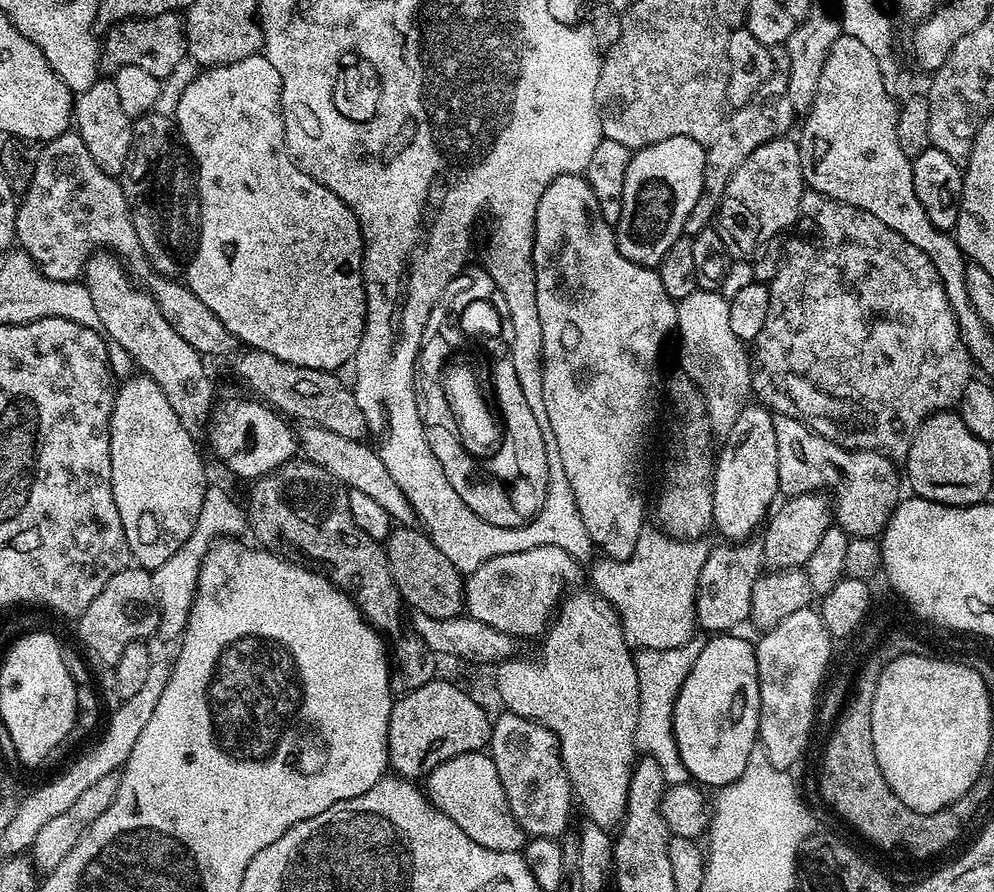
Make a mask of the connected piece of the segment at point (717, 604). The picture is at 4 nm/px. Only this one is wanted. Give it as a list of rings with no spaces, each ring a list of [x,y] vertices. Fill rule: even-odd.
[[[750,540],[737,544],[721,544],[722,546],[713,547],[708,554],[706,565],[702,568],[700,575],[700,585],[697,588],[696,598],[696,617],[699,627],[710,630],[709,632],[718,634],[731,631],[732,628],[748,620],[750,610],[750,591],[757,577],[761,575],[763,563],[763,547],[759,541]]]

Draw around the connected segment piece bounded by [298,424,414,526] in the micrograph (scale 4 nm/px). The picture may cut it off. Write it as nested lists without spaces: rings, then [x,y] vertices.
[[[309,424],[301,427],[298,432],[298,448],[303,459],[314,462],[326,470],[328,476],[332,476],[341,486],[354,490],[362,490],[362,494],[374,498],[382,510],[386,510],[388,517],[397,525],[408,526],[413,523],[414,513],[412,503],[402,494],[402,486],[390,478],[390,470],[382,462],[379,451],[375,447],[367,448],[367,443],[342,438],[342,434],[334,434],[334,430],[319,428],[317,424]]]

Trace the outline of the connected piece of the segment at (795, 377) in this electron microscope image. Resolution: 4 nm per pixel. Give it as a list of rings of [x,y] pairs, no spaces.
[[[805,191],[800,203],[800,240],[785,243],[782,248],[780,273],[770,282],[768,297],[768,317],[762,330],[756,336],[752,357],[752,396],[763,407],[773,414],[786,414],[790,418],[807,424],[814,432],[828,437],[843,448],[858,452],[876,452],[893,462],[903,462],[908,456],[910,442],[914,442],[917,428],[935,412],[946,412],[955,409],[962,398],[962,390],[966,390],[966,382],[974,379],[974,361],[960,336],[960,326],[947,298],[947,292],[940,279],[938,270],[926,258],[914,242],[906,242],[902,234],[890,230],[886,222],[878,222],[874,214],[866,214],[866,210],[858,210],[849,204],[831,200],[820,192]]]

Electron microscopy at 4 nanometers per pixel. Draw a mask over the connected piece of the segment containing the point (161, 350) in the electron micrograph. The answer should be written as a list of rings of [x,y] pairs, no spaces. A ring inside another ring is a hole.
[[[100,250],[89,255],[82,273],[83,283],[90,290],[90,298],[94,298],[98,319],[104,327],[103,335],[115,347],[117,344],[122,351],[128,352],[129,358],[144,371],[141,373],[156,383],[156,387],[162,390],[166,402],[170,404],[170,410],[178,414],[180,427],[187,430],[189,437],[196,438],[200,426],[209,421],[209,414],[214,406],[212,380],[204,369],[205,357],[194,350],[190,342],[178,338],[174,326],[170,326],[170,322],[162,318],[162,310],[155,300],[145,289],[143,292],[132,285],[131,278],[124,273],[119,262],[121,263],[115,255]]]

